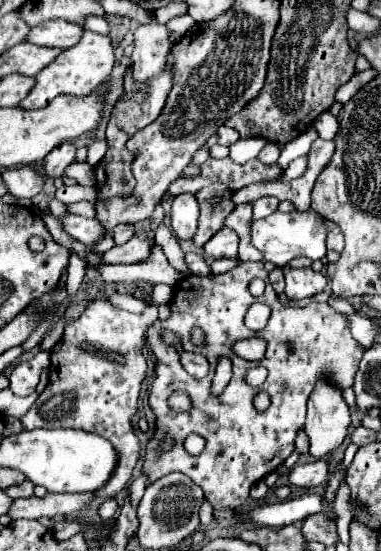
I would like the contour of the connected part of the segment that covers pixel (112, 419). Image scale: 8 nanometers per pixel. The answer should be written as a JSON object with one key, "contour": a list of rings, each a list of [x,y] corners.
{"contour":[[[97,300],[87,306],[79,320],[69,324],[51,352],[49,384],[35,404],[21,416],[23,430],[69,426],[107,438],[117,450],[117,466],[107,484],[95,490],[95,496],[111,498],[119,494],[137,464],[139,440],[131,428],[131,416],[137,410],[141,382],[147,372],[143,356],[143,336],[149,324],[157,320],[157,308],[145,308],[143,314],[131,314]]]}

